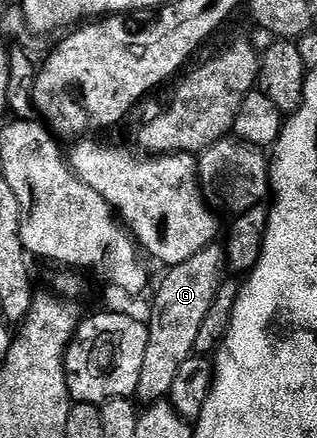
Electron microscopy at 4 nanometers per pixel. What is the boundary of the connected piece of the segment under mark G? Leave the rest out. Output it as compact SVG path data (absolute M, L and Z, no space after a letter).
M217 243L183 261L181 265L170 268L162 279L153 299L151 319L148 318L147 343L144 364L138 377L138 389L135 397L150 405L160 402L170 394L173 377L177 375L180 365L194 354L198 330L205 315L212 307L221 285L220 271L225 265L224 248Z

